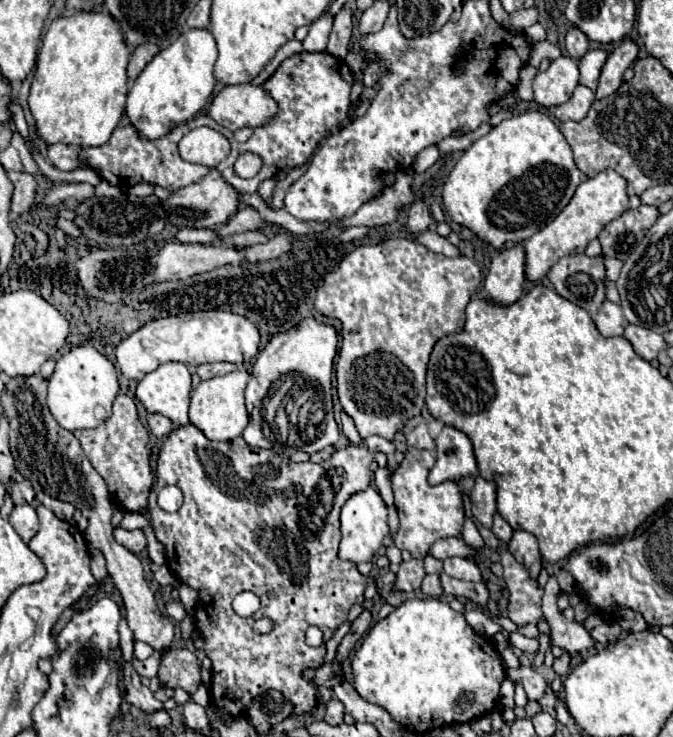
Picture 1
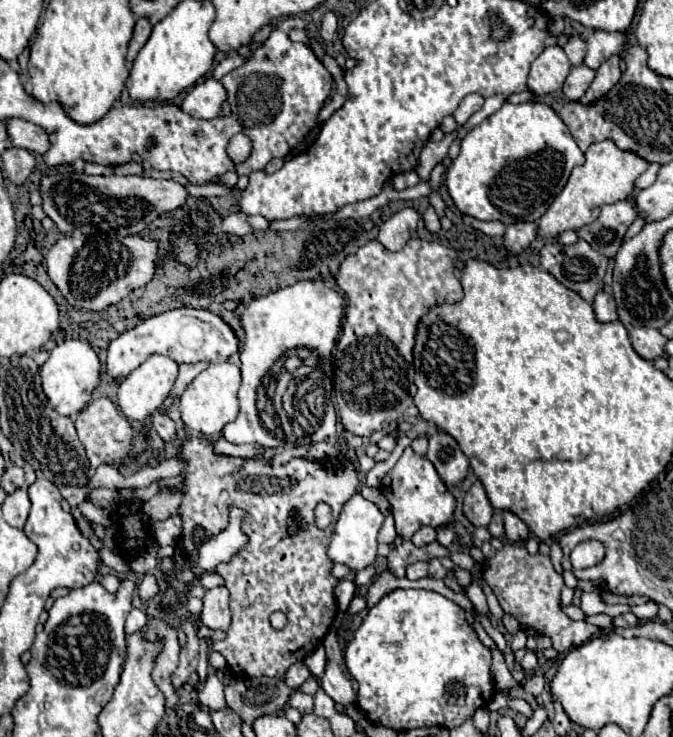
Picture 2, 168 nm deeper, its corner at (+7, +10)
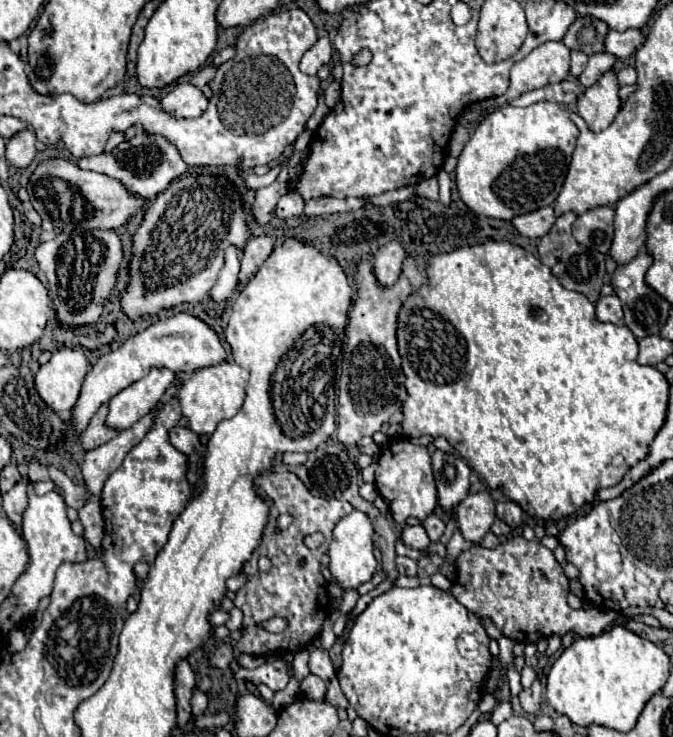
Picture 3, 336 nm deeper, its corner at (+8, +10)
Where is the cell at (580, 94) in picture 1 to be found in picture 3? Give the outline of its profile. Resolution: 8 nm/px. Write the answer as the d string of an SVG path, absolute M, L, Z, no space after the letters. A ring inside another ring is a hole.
M605 52L593 54L593 56L589 58L583 74L581 74L577 80L579 80L579 84L583 84L585 88L589 88L589 86L593 86L609 68L613 68L615 64L617 64L617 58L611 56L611 54L605 54Z

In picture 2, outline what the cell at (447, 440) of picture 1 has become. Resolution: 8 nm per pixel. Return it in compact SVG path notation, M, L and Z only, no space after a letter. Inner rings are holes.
M434 434L430 436L430 446L426 458L434 464L438 476L446 486L458 486L470 468L468 458L460 450L458 442L448 434Z

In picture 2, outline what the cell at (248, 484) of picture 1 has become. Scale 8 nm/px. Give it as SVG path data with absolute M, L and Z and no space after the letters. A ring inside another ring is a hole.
M190 438L184 442L182 456L186 458L184 468L184 486L180 488L184 492L184 500L178 508L182 514L182 536L178 540L178 546L186 554L196 554L196 548L200 542L192 540L192 530L200 526L204 530L204 536L218 534L228 526L228 510L230 506L238 506L248 512L248 518L242 524L242 530L250 536L250 542L228 562L220 564L216 572L224 578L226 588L230 590L230 610L232 610L232 624L226 630L226 638L220 642L212 642L214 650L220 652L232 672L236 676L274 676L282 678L284 672L298 660L304 660L314 652L318 644L322 644L322 638L326 636L334 614L336 614L336 596L334 586L336 578L330 576L332 560L328 558L328 542L330 534L336 526L336 520L340 516L340 510L344 508L344 502L352 498L358 490L358 474L350 462L344 462L340 468L326 468L324 462L310 462L304 458L294 458L288 464L282 464L274 468L270 462L252 462L244 458L232 458L232 456L220 456L212 450L212 442L206 438ZM318 502L328 502L334 510L334 520L326 530L318 530L314 524L314 508ZM282 610L288 616L288 624L284 630L274 630L270 626L270 614Z

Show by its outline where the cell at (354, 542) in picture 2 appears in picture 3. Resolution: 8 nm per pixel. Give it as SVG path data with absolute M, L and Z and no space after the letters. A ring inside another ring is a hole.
M353 510L333 528L333 540L329 546L329 570L343 590L357 588L359 584L371 580L375 574L377 560L373 556L373 534L375 530L371 518L359 510Z

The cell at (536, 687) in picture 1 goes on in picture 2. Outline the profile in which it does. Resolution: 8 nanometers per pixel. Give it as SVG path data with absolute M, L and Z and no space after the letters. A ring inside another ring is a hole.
M536 674L536 676L532 676L526 684L524 684L524 690L526 690L526 694L530 694L530 696L538 696L542 690L544 690L544 676L540 676L540 674Z

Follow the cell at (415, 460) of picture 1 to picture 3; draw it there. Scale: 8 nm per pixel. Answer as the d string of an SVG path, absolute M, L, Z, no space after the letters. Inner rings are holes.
M405 438L391 440L387 446L383 446L379 466L375 470L375 486L383 500L389 504L389 514L395 524L403 524L409 516L423 522L437 508L439 496L431 470L429 450L425 446L415 446Z

